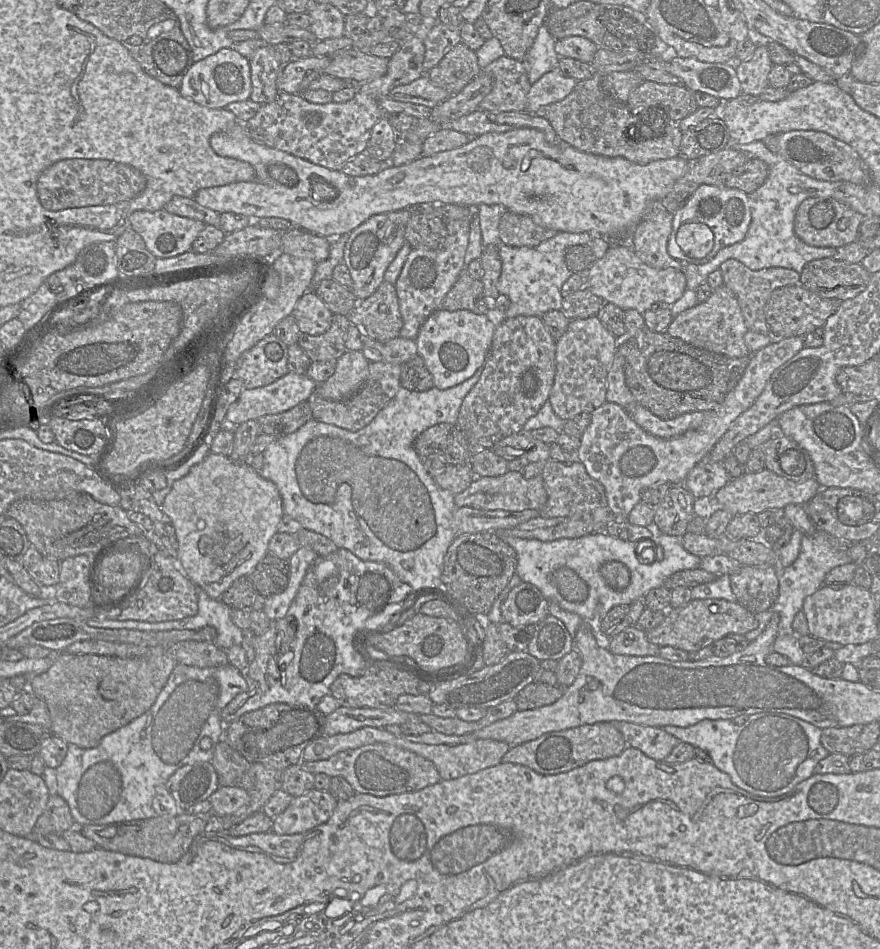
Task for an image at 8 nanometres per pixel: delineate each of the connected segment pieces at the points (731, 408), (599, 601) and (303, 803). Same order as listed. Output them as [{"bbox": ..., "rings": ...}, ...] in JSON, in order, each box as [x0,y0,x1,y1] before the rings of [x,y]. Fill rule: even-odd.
[{"bbox":[577,337,805,521],"rings":[[[804,337],[773,338],[766,347],[751,353],[750,361],[737,385],[715,409],[708,411],[703,423],[685,434],[664,439],[644,431],[622,406],[606,402],[592,412],[592,420],[583,436],[577,451],[577,460],[586,468],[591,477],[600,482],[606,492],[608,506],[615,514],[616,521],[625,521],[633,507],[641,501],[642,492],[656,484],[682,485],[688,473],[700,462],[705,460],[715,444],[731,427],[735,420],[745,412],[761,395],[772,374],[788,360],[793,358],[805,347]]]},{"bbox":[503,528,701,630],"rings":[[[655,528],[651,541],[643,540],[640,543],[618,539],[606,532],[548,542],[517,537],[503,537],[503,540],[517,554],[515,573],[522,582],[534,585],[549,602],[555,602],[562,609],[579,615],[584,622],[595,622],[598,630],[600,621],[614,606],[631,605],[642,600],[648,591],[662,587],[674,573],[700,568],[701,563],[701,557],[691,554],[683,547],[681,537],[666,535]],[[609,561],[621,562],[628,568],[630,583],[625,589],[612,589],[602,577],[600,568]],[[563,567],[573,570],[588,585],[588,597],[584,602],[565,600],[551,582],[552,573]]]},{"bbox":[271,789,338,835],"rings":[[[312,789],[304,795],[293,797],[285,811],[275,817],[271,832],[294,835],[315,829],[333,815],[338,801],[328,791]]]}]

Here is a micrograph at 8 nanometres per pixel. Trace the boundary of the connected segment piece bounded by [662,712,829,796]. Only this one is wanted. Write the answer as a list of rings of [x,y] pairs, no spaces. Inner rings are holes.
[[[781,712],[752,714],[741,725],[735,724],[731,719],[704,719],[688,727],[665,726],[662,729],[680,741],[708,752],[711,763],[726,773],[736,786],[759,796],[780,796],[790,793],[796,785],[814,775],[817,763],[829,754],[821,743],[822,729]]]

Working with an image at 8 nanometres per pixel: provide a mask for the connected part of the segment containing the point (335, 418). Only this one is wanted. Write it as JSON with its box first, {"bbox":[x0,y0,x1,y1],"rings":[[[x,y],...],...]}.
{"bbox":[307,362,402,432],"rings":[[[370,362],[369,364],[369,375],[362,387],[354,393],[352,396],[345,400],[333,401],[328,400],[320,393],[320,388],[314,390],[309,399],[307,400],[311,406],[313,419],[319,422],[332,424],[349,431],[355,432],[365,426],[367,426],[376,415],[393,399],[401,387],[400,375],[402,371],[402,365],[390,362]]]}

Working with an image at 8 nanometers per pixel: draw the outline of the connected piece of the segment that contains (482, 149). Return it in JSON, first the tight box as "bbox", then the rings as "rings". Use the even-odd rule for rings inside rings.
{"bbox":[193,124,689,245],"rings":[[[237,124],[233,129],[227,132],[218,132],[212,135],[210,145],[214,152],[222,157],[233,158],[243,162],[247,162],[255,169],[255,178],[253,181],[234,182],[223,186],[200,189],[193,199],[206,208],[209,208],[219,214],[221,213],[236,213],[242,214],[252,219],[263,217],[279,217],[289,220],[294,227],[302,228],[305,231],[316,235],[332,239],[335,236],[342,234],[350,234],[355,228],[360,226],[370,217],[398,210],[407,209],[418,204],[459,204],[468,207],[478,206],[480,204],[488,205],[503,205],[507,211],[511,211],[521,215],[531,217],[538,225],[548,227],[557,232],[572,232],[580,233],[587,232],[592,237],[602,237],[607,240],[614,240],[619,244],[630,245],[630,234],[633,228],[651,211],[654,205],[661,201],[673,188],[675,183],[686,173],[689,168],[689,160],[679,155],[675,158],[657,160],[648,164],[637,164],[622,157],[607,157],[595,155],[580,151],[566,142],[559,144],[550,144],[545,139],[544,134],[533,128],[517,128],[507,132],[489,132],[477,136],[474,140],[467,142],[461,147],[436,153],[431,156],[420,156],[410,163],[401,166],[392,166],[383,168],[375,175],[366,176],[350,176],[340,170],[331,170],[318,164],[314,164],[308,160],[294,156],[290,153],[277,150],[264,144],[253,141],[245,129],[244,124]]]}

